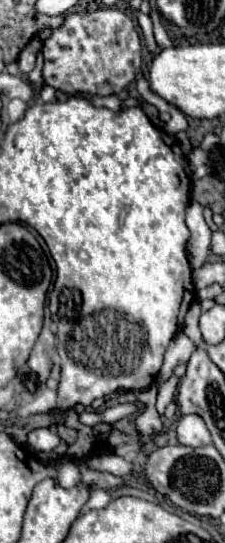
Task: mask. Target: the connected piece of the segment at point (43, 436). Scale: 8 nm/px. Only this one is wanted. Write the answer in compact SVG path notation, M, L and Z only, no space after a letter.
M32 429L28 433L28 443L36 449L36 451L52 451L58 447L60 437L56 433L52 433L50 429Z

